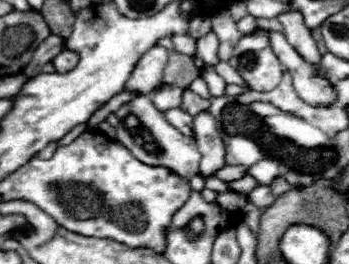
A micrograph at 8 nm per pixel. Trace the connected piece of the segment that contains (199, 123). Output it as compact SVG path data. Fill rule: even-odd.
M201 113L195 117L193 123L195 129L195 141L199 145L199 151L203 155L201 159L201 175L213 177L219 169L223 169L225 163L225 145L219 135L219 129L215 125L215 119L211 113Z

